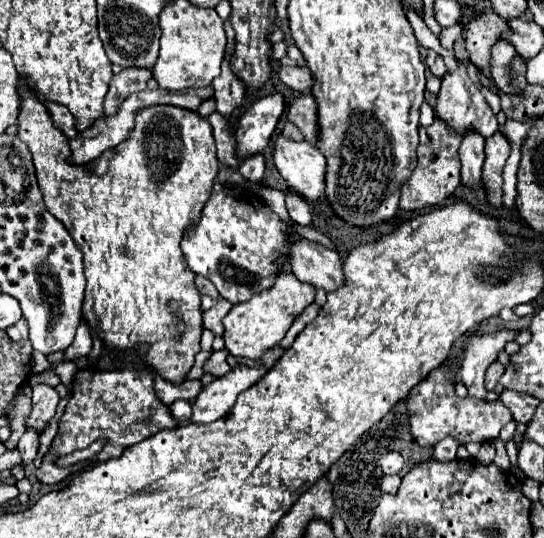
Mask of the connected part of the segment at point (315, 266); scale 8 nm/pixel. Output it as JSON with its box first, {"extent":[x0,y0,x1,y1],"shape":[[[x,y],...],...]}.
{"extent":[288,240,344,292],"shape":[[[296,240],[288,252],[292,274],[312,284],[314,288],[322,288],[332,292],[344,284],[342,262],[332,248],[310,240]]]}

